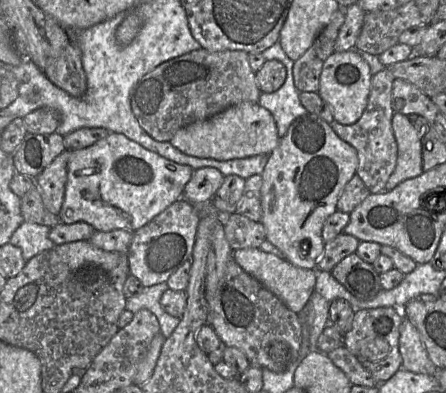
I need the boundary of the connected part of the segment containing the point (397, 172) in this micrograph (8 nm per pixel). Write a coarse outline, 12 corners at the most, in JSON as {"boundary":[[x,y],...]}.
{"boundary":[[395,112],[397,163],[384,191],[424,172],[422,144]]}

